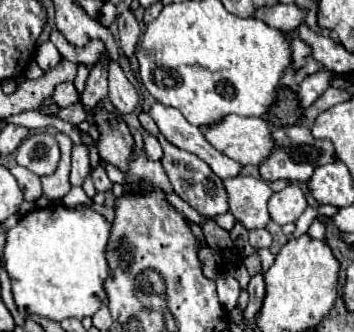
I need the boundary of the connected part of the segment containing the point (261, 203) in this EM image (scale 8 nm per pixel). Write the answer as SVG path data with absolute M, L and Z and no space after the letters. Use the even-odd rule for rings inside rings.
M234 176L222 180L224 188L228 192L228 208L234 214L234 218L246 228L266 228L270 222L266 202L272 196L272 190L266 182L254 178L254 176Z

